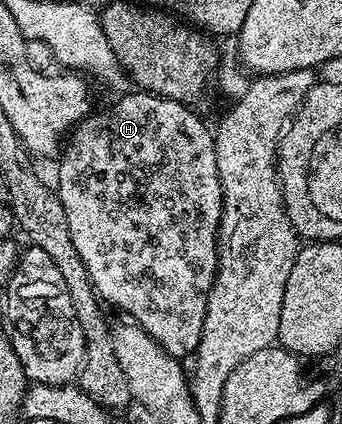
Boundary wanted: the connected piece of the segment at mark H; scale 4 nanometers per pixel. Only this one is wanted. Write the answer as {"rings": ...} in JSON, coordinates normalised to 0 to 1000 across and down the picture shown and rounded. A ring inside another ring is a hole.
{"rings":[[[424,217],[363,222],[333,238],[345,241],[327,243],[313,259],[278,257],[216,300],[175,363],[181,384],[170,392],[164,455],[175,481],[187,481],[187,509],[199,509],[199,547],[211,547],[211,575],[222,575],[234,613],[246,613],[246,632],[257,632],[257,651],[275,672],[278,693],[301,715],[325,712],[339,729],[360,731],[368,738],[360,743],[377,745],[401,767],[418,769],[497,837],[532,849],[541,847],[541,835],[564,837],[585,811],[596,774],[596,736],[608,726],[608,689],[637,639],[637,531],[649,507],[649,436],[632,396],[626,318],[617,300],[611,295],[602,300],[556,262],[558,252],[547,243]]]}

